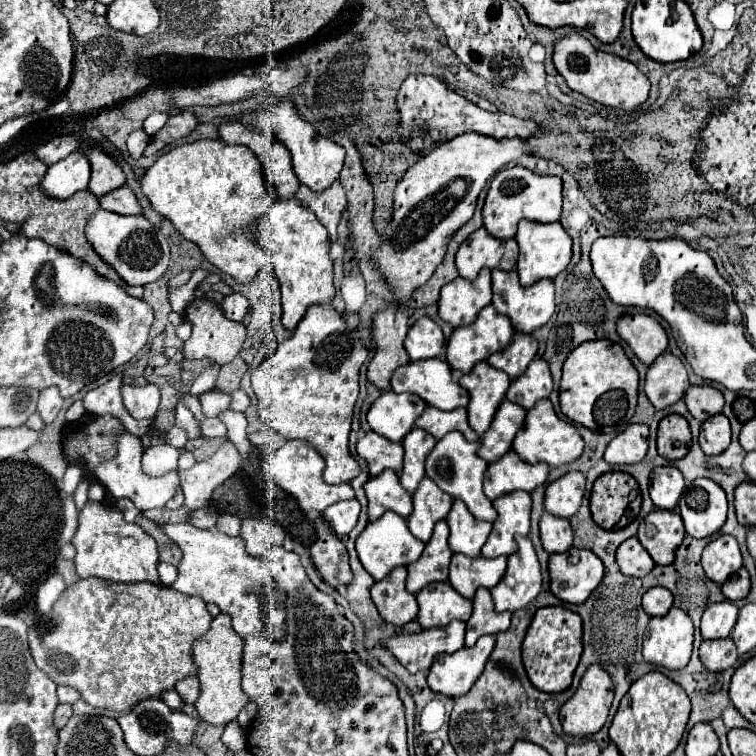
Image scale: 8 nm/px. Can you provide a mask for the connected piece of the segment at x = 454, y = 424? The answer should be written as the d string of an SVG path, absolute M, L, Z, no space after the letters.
M425 407L425 413L417 419L415 427L425 429L435 439L441 439L445 433L449 433L449 431L455 429L455 431L463 433L463 437L467 441L479 441L477 433L467 423L467 409L465 407L453 409L453 411L441 411L441 409Z

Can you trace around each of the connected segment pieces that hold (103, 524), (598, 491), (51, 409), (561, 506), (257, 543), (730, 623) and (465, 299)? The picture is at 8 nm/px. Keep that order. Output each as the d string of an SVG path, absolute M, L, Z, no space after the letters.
M87 503L79 511L79 527L73 535L75 553L75 567L81 579L97 577L101 581L111 583L155 583L163 585L157 573L157 543L151 535L147 535L139 525L127 523L123 513L117 509L103 507L101 503Z
M609 471L603 473L591 491L591 515L597 525L603 529L621 529L629 523L629 517L625 515L629 507L629 495L631 491L637 491L635 499L635 513L639 499L639 485L637 481L623 471Z
M47 387L47 389L41 391L41 395L39 395L37 413L41 415L41 419L43 419L45 423L51 423L51 421L55 421L55 417L59 415L61 405L63 405L63 399L61 399L61 395L59 395L59 389L57 389L57 387Z
M569 471L547 485L545 511L559 517L571 517L579 511L583 493L585 493L585 475L581 471Z
M245 519L241 527L241 537L247 543L247 553L253 557L263 557L267 549L281 547L285 531L273 523L261 519Z
M721 601L713 603L705 609L701 617L701 635L703 639L721 639L729 637L737 621L737 607L735 603Z
M481 269L481 273L473 281L457 277L457 281L449 281L449 285L443 285L437 305L439 305L439 317L445 323L449 323L453 327L461 327L461 325L473 323L477 313L483 307L487 307L489 303L491 303L491 271L489 269Z

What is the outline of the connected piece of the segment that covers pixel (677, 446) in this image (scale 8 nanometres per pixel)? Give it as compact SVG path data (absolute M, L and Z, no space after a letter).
M667 415L659 423L657 431L657 451L665 459L681 459L689 451L691 445L691 431L689 423L681 415Z

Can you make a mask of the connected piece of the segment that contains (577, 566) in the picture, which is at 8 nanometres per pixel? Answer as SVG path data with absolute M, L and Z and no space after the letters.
M571 547L565 553L553 553L549 555L549 579L551 579L551 593L559 597L561 601L581 605L601 583L603 579L603 563L597 555L593 555L589 549L577 549Z

